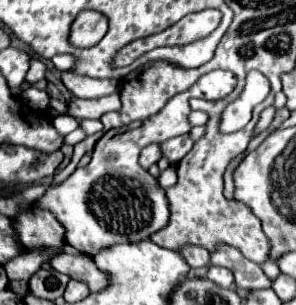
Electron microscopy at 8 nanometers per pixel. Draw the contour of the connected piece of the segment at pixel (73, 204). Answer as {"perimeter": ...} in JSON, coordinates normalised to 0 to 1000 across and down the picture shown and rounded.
{"perimeter":[[[709,236],[682,249],[649,295],[601,308],[568,328],[568,341],[514,387],[486,400],[446,400],[405,426],[358,433],[311,505],[291,551],[264,544],[257,564],[209,603],[169,610],[155,636],[128,656],[135,675],[176,689],[223,748],[223,793],[277,833],[318,839],[345,813],[392,793],[473,793],[500,787],[520,761],[568,734],[568,656],[561,630],[534,610],[534,590],[473,544],[473,495],[507,469],[547,469],[574,452],[635,439],[649,407],[635,400],[642,341],[635,321],[682,328],[750,328],[797,289],[797,249],[784,236]]]}

